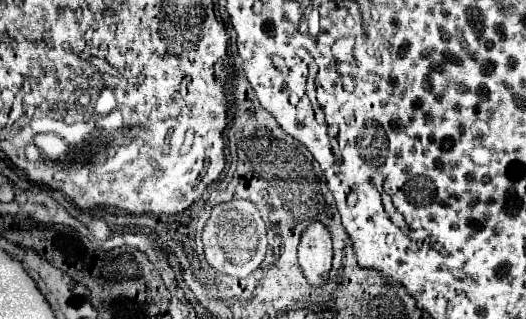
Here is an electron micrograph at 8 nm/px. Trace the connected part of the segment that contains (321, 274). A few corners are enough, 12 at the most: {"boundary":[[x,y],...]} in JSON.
{"boundary":[[313,223],[301,235],[299,265],[309,285],[327,283],[331,235]]}

